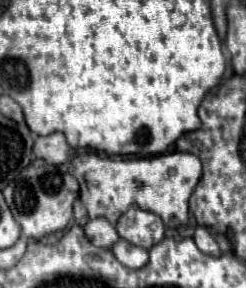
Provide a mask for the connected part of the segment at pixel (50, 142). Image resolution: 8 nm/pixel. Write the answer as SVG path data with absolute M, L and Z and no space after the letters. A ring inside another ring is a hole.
M54 132L54 134L48 134L48 136L38 136L36 142L34 142L36 158L40 158L48 164L54 164L54 166L64 164L68 160L68 152L70 152L70 146L68 146L62 132Z

